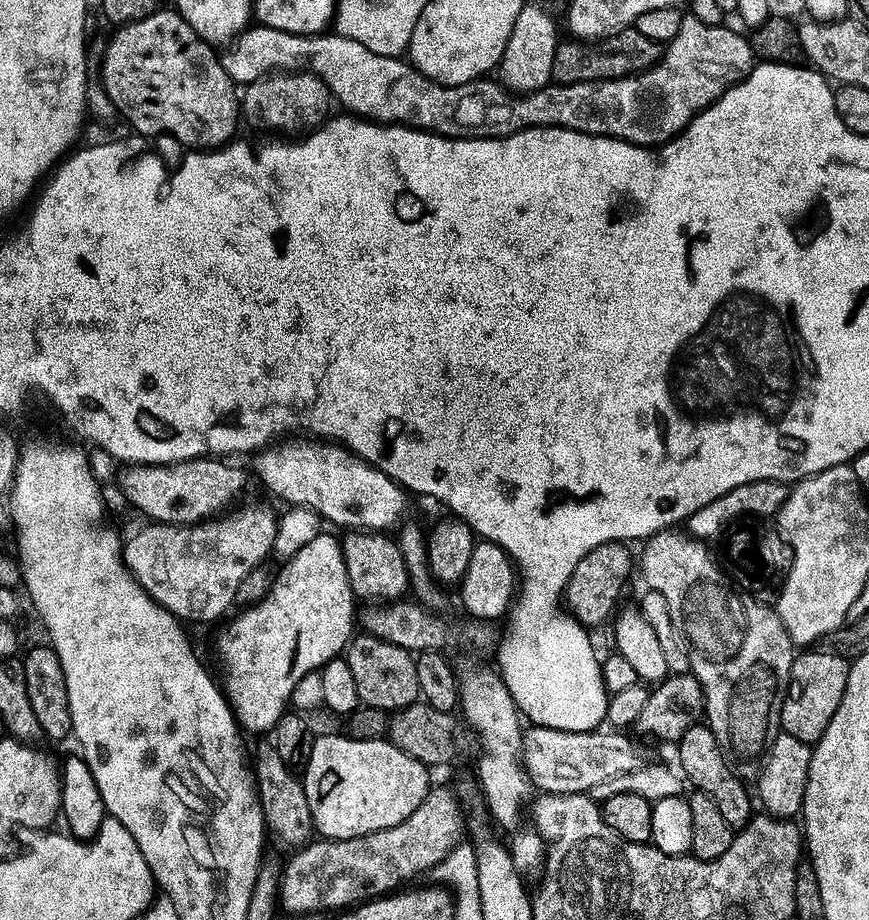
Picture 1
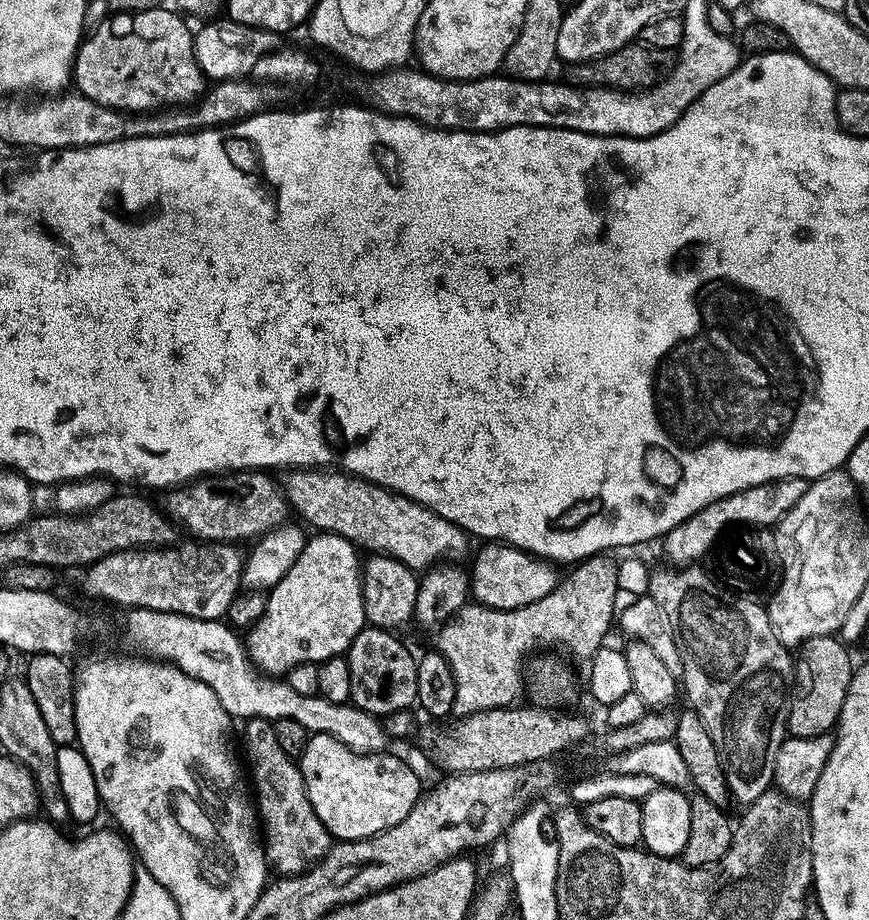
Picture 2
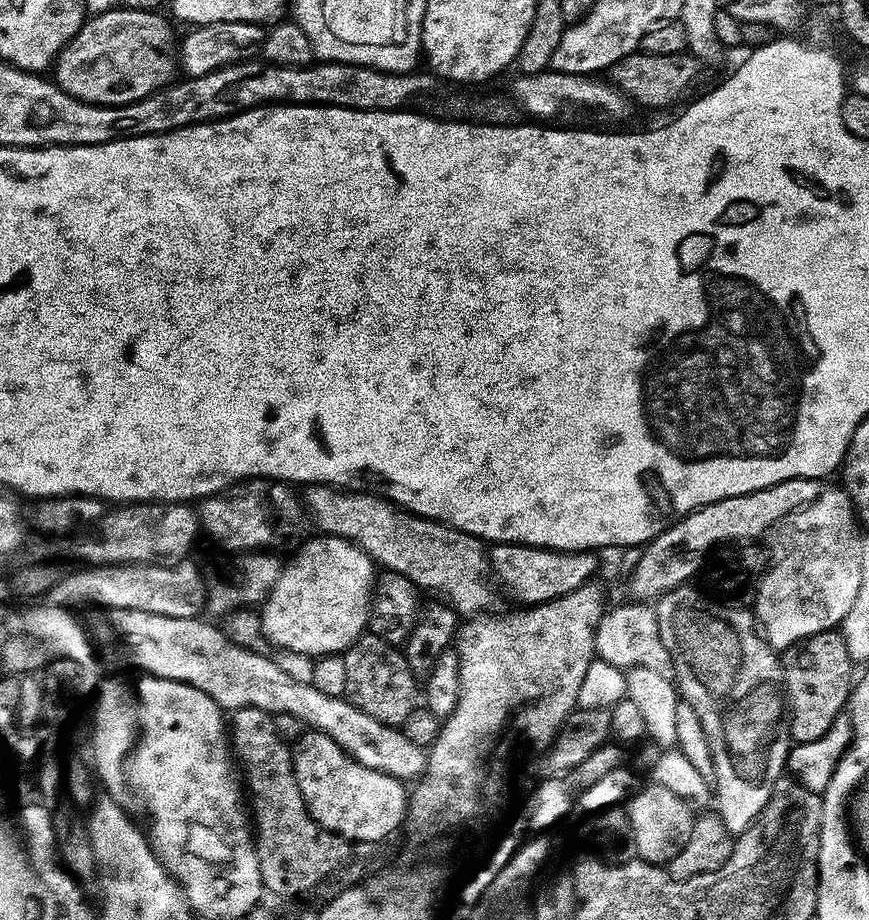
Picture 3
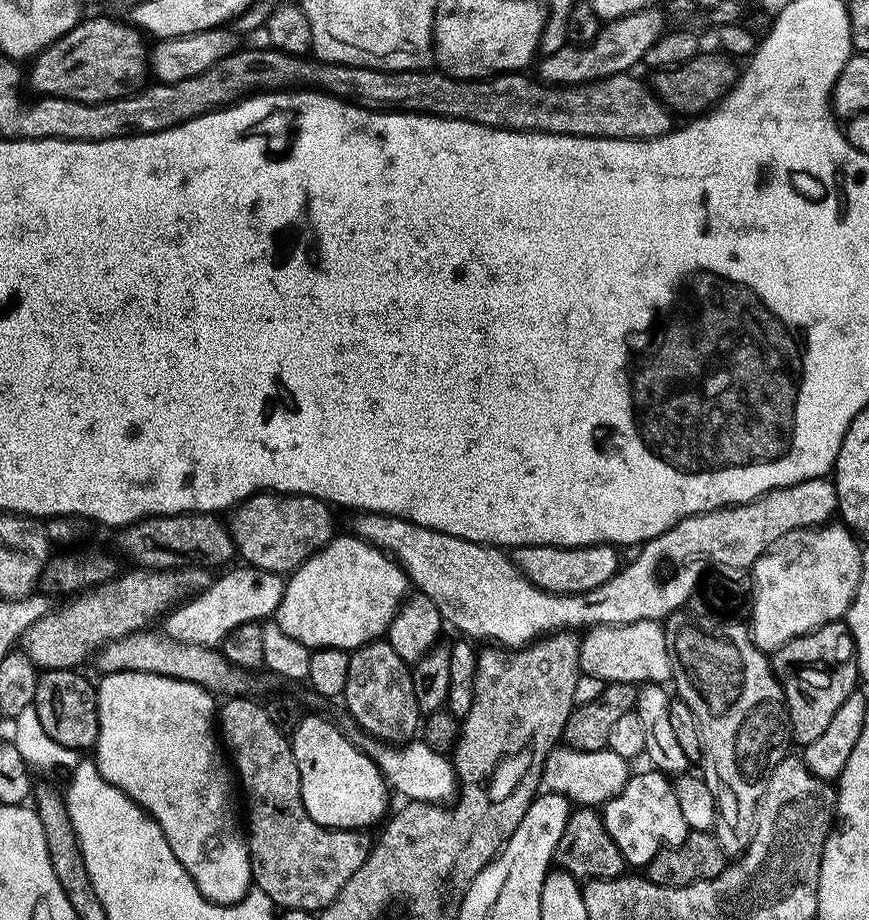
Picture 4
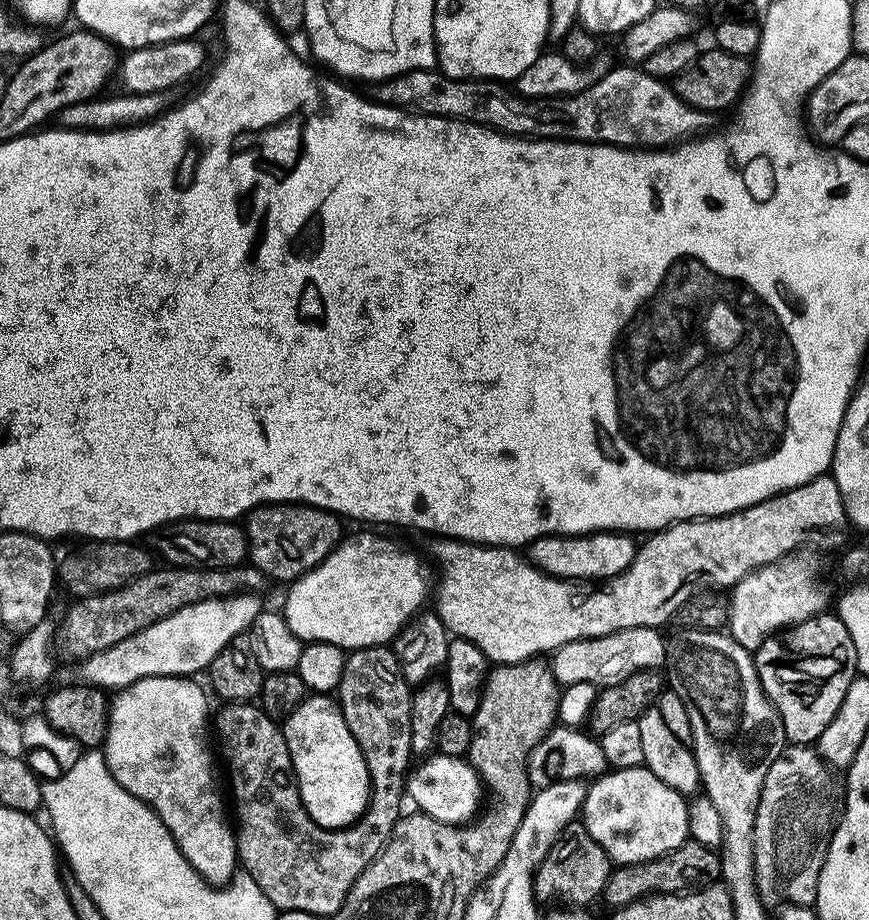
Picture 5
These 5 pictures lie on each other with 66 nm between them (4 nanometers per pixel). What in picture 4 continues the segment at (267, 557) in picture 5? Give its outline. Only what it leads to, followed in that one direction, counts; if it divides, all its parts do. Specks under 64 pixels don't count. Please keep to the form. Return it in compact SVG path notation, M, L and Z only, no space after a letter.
M261 492L250 497L231 513L230 531L239 559L249 568L287 577L336 539L338 529L332 512L329 505L313 496Z

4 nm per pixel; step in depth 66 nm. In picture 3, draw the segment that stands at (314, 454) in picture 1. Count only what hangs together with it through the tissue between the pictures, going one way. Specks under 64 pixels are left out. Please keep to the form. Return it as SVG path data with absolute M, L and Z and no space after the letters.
M323 486L309 487L307 492L307 511L323 535L337 536L358 545L377 566L414 582L421 593L437 592L440 595L437 597L447 601L461 617L475 618L491 609L488 607L492 604L494 577L485 541L433 520L424 520L371 494Z

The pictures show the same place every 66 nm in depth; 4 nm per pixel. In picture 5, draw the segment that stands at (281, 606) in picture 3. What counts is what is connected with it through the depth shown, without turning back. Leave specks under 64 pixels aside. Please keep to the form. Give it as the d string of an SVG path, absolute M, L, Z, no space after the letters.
M356 536L336 548L310 574L306 574L287 589L288 601L282 615L290 630L308 644L333 644L349 653L362 648L382 648L391 645L411 620L425 611L430 600L428 576L420 560L412 552L403 552L396 544L380 536Z

